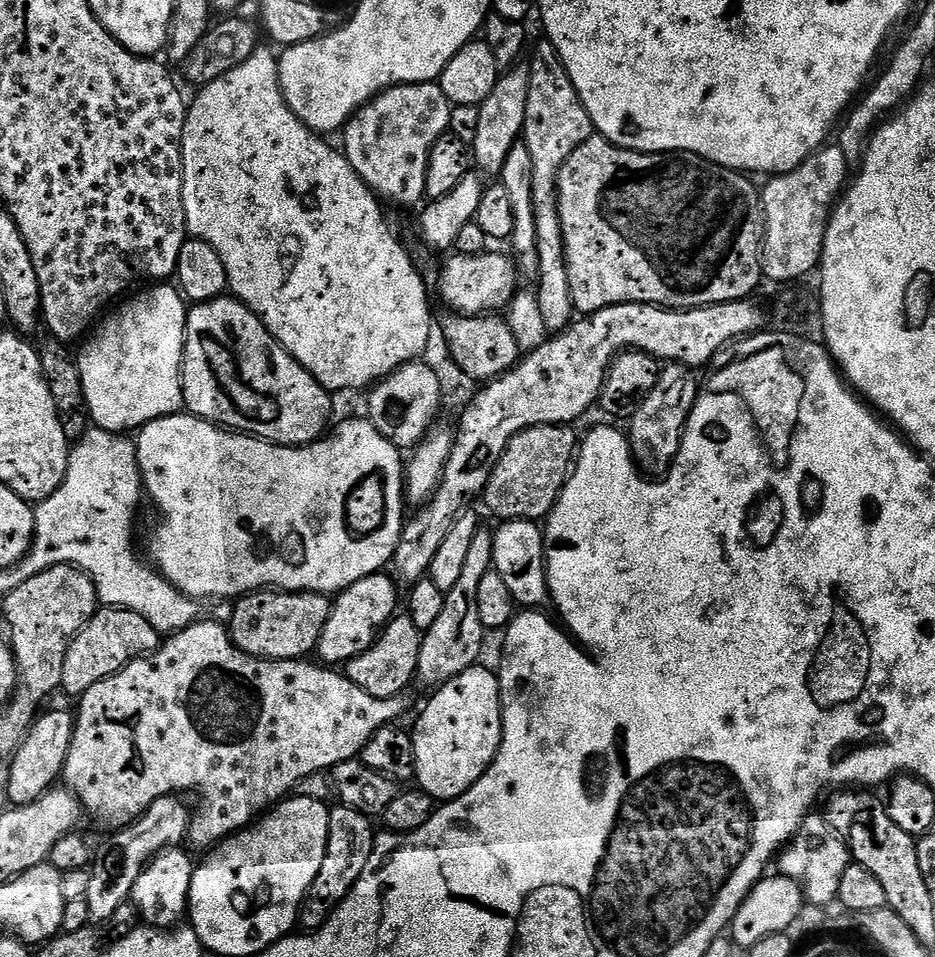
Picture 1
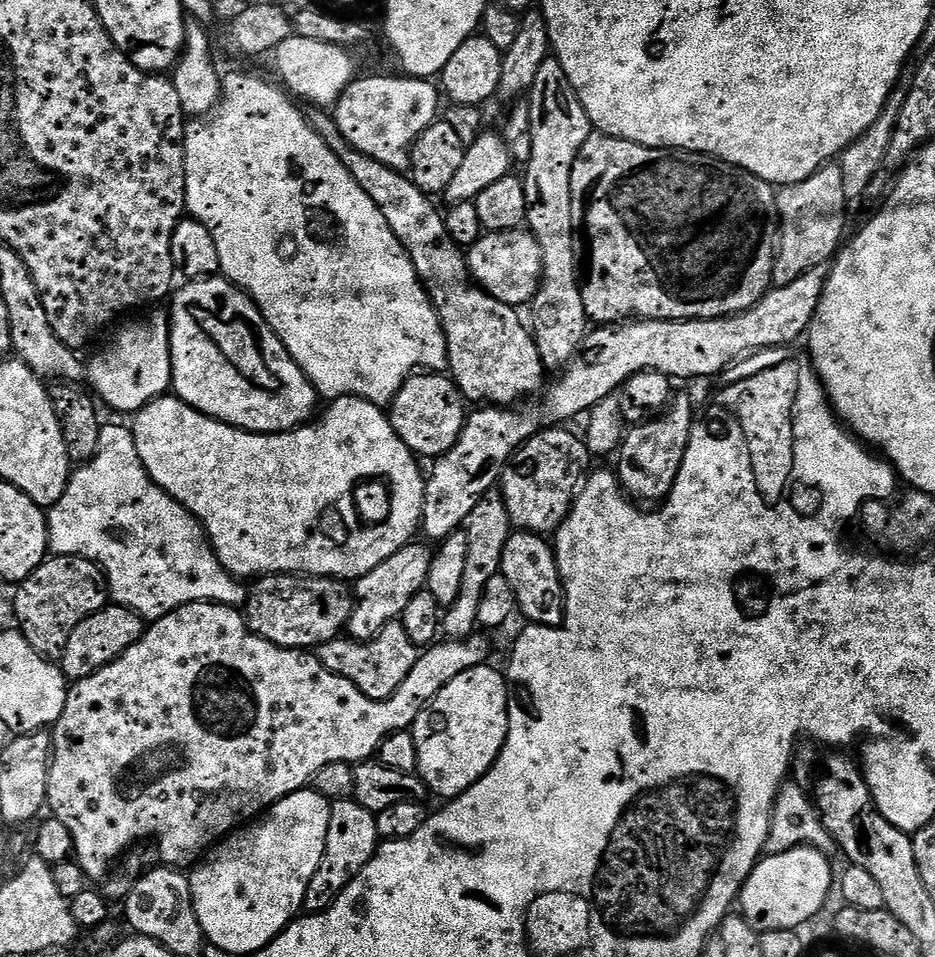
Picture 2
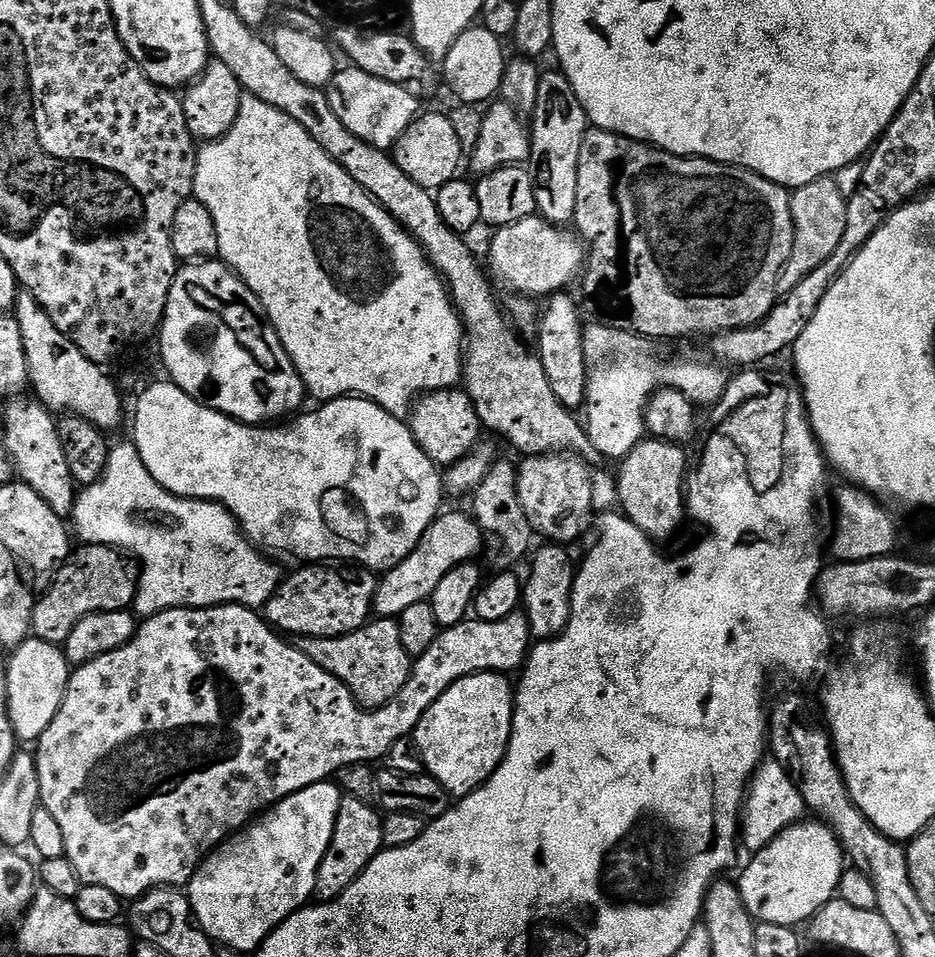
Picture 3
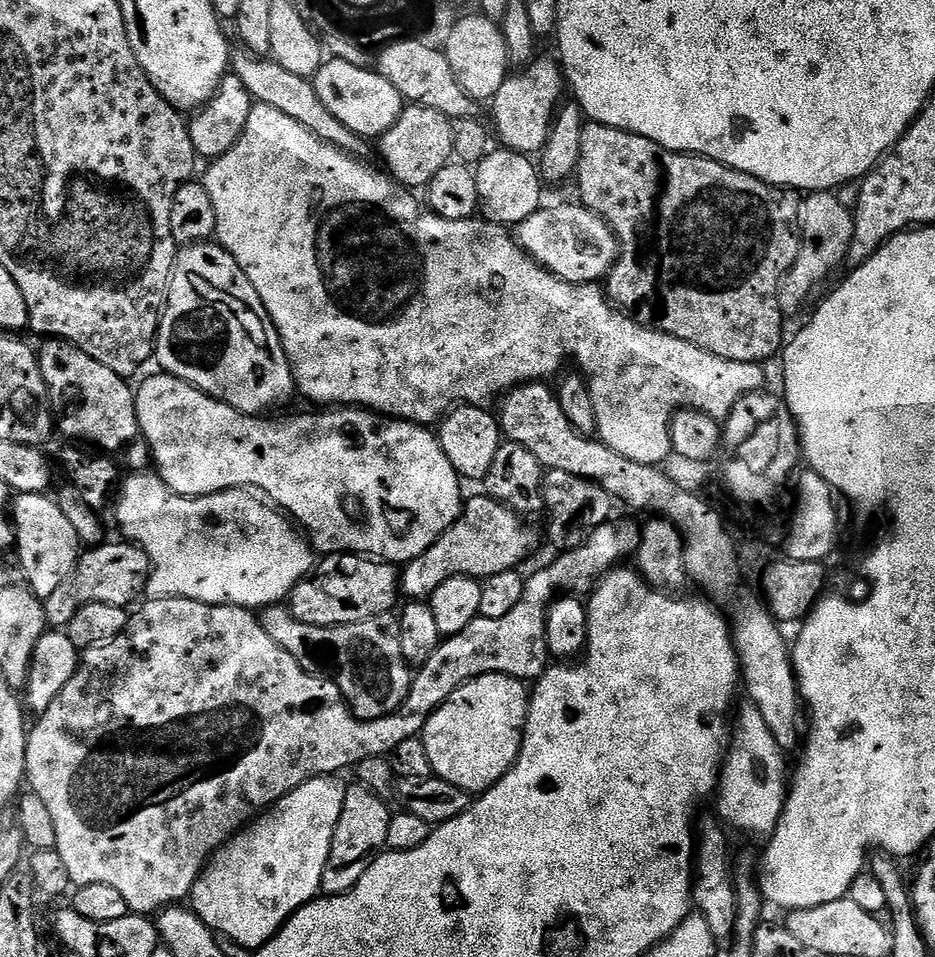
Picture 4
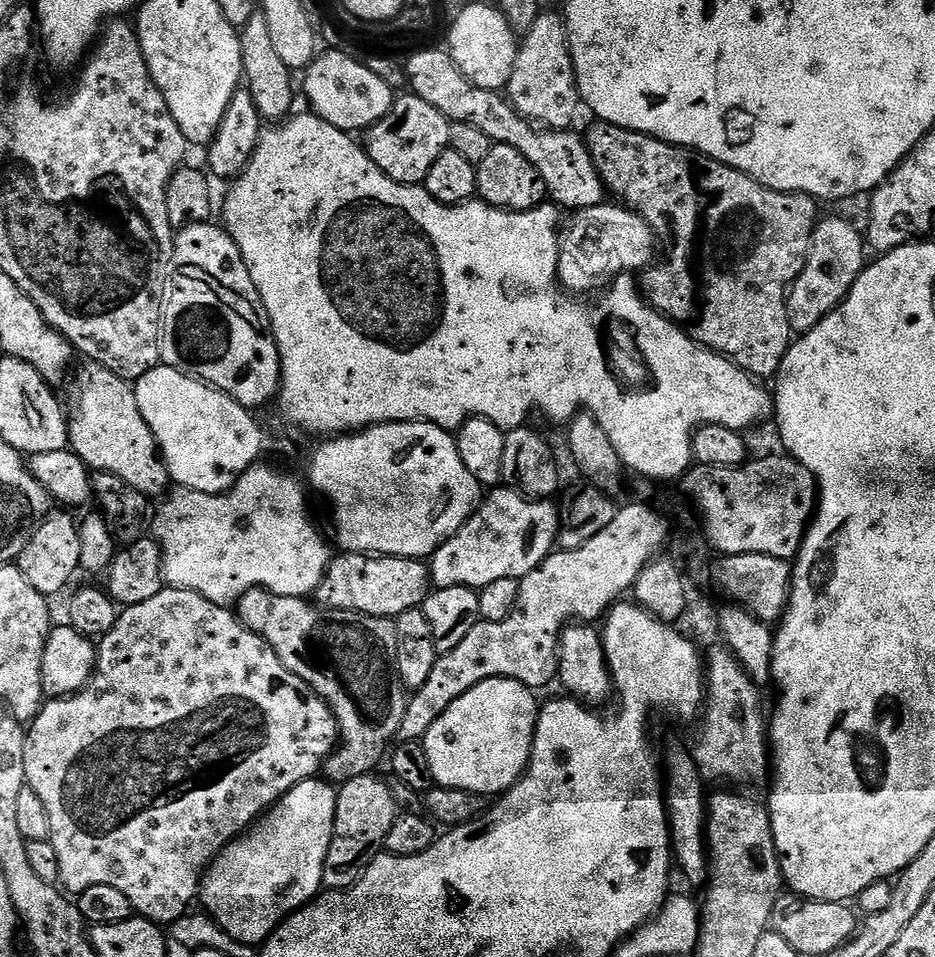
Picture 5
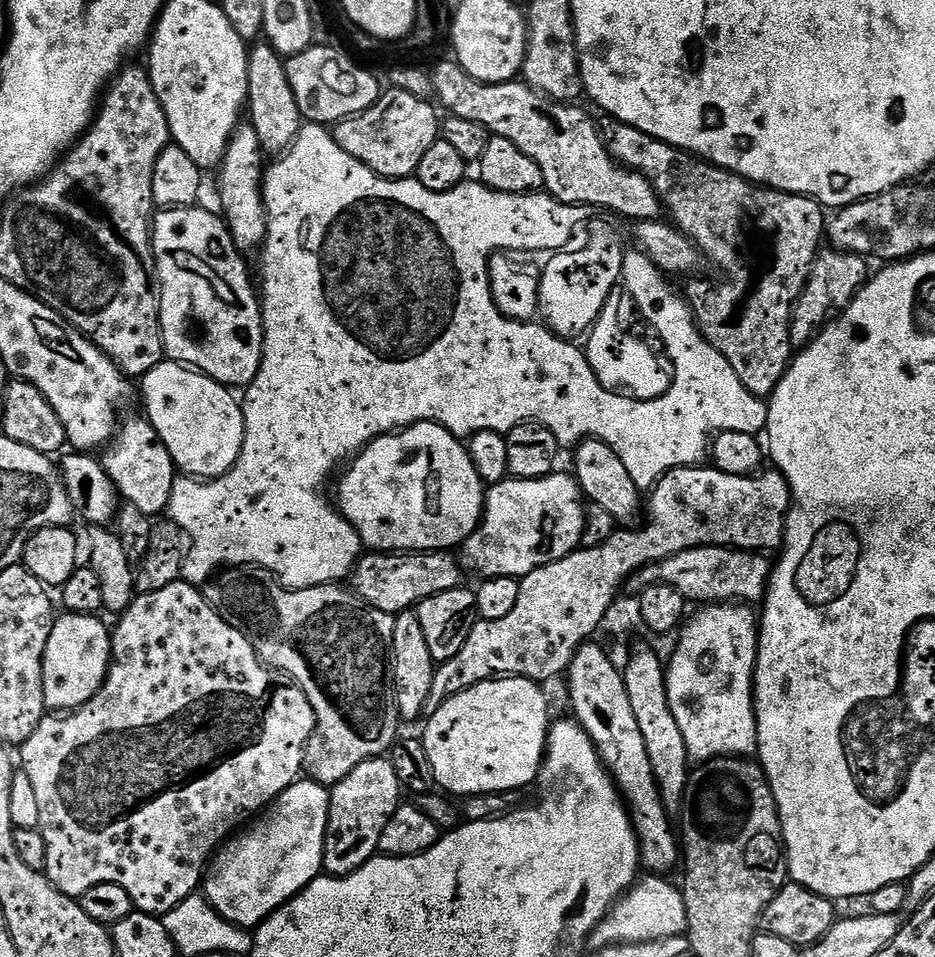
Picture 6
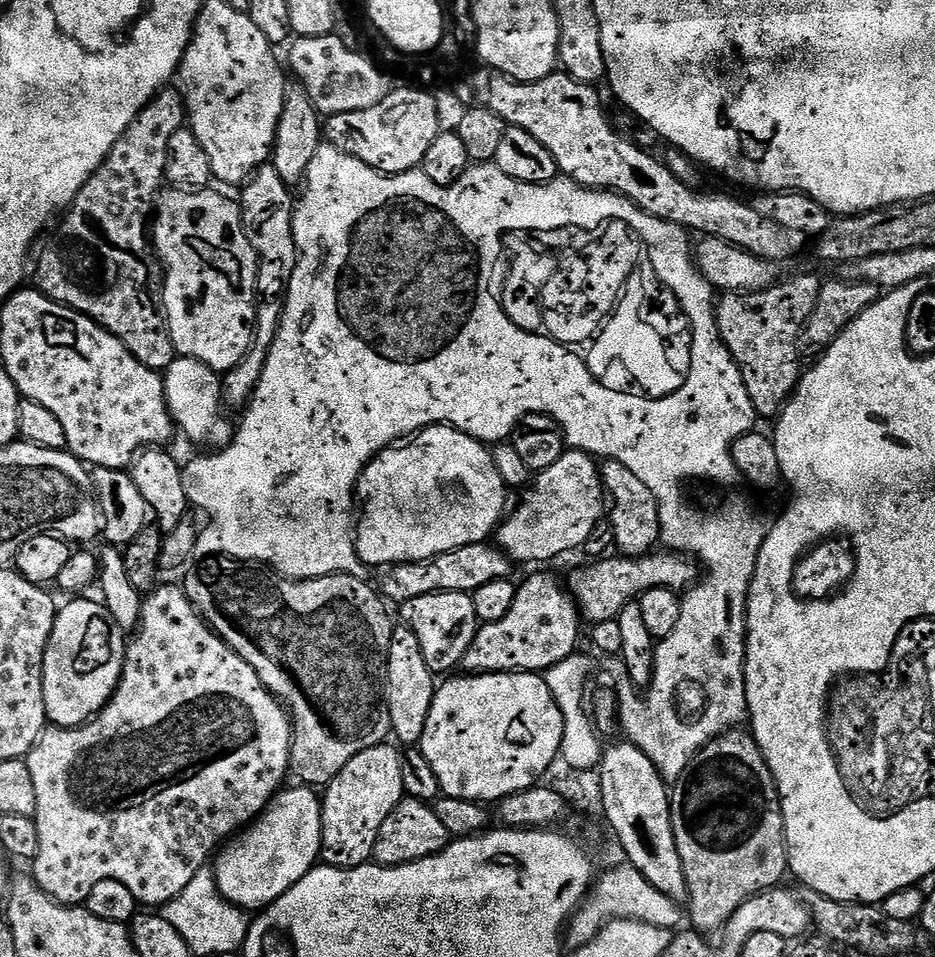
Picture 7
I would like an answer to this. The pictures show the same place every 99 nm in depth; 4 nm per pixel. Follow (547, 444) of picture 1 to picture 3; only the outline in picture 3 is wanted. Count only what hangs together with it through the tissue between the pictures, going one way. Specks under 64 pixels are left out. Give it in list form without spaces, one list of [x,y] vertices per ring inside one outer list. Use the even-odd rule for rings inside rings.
[[[549,452],[543,456],[524,456],[518,464],[520,500],[528,515],[533,533],[545,536],[556,546],[568,546],[593,523],[592,507],[596,504],[596,480],[583,456],[566,452]]]

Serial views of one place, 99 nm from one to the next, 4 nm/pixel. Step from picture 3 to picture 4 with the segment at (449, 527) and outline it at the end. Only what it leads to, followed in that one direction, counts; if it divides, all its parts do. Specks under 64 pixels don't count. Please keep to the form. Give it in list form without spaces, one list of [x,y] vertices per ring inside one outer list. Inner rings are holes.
[[[487,494],[467,497],[458,519],[418,558],[409,560],[402,568],[402,592],[405,597],[420,602],[431,598],[434,590],[451,576],[487,578],[494,574],[511,572],[536,548],[536,532],[530,525],[520,524],[521,517],[499,504]]]

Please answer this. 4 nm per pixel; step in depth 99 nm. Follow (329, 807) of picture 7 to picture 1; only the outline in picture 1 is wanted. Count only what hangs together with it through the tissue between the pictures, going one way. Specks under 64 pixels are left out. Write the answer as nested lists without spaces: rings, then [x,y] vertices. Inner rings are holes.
[[[336,806],[329,811],[326,854],[322,858],[322,870],[318,870],[304,903],[300,905],[298,924],[301,929],[321,928],[328,921],[336,905],[348,897],[350,890],[358,882],[362,870],[366,870],[366,862],[370,862],[374,839],[372,824],[373,821],[358,810]]]

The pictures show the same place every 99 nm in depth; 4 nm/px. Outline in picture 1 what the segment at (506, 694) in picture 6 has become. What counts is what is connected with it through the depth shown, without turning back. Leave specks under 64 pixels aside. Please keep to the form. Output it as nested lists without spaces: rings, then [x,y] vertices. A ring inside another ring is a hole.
[[[473,666],[462,670],[454,678],[450,678],[439,688],[431,693],[428,705],[420,712],[420,717],[416,720],[416,729],[411,729],[412,745],[414,746],[414,762],[416,763],[416,779],[419,791],[431,796],[433,801],[447,802],[456,800],[494,762],[494,758],[500,749],[502,734],[504,733],[504,719],[500,709],[500,678],[495,671],[488,668]]]

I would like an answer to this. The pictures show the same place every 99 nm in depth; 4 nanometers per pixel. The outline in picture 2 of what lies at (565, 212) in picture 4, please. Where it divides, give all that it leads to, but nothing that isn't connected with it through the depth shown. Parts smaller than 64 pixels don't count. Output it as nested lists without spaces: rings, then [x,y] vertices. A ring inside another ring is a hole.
[[[526,230],[492,232],[481,236],[467,251],[468,268],[473,280],[498,302],[512,304],[516,300],[531,301],[540,286],[541,251],[537,240]]]

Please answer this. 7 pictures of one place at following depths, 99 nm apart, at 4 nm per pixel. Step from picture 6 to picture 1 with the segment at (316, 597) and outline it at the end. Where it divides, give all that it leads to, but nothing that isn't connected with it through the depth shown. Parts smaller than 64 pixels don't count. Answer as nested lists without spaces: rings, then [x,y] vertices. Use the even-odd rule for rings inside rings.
[[[397,614],[384,625],[375,644],[367,648],[362,654],[349,660],[346,665],[346,675],[354,686],[366,690],[374,698],[394,698],[407,693],[407,688],[416,680],[416,667],[422,629],[414,626],[414,622],[406,614]]]

